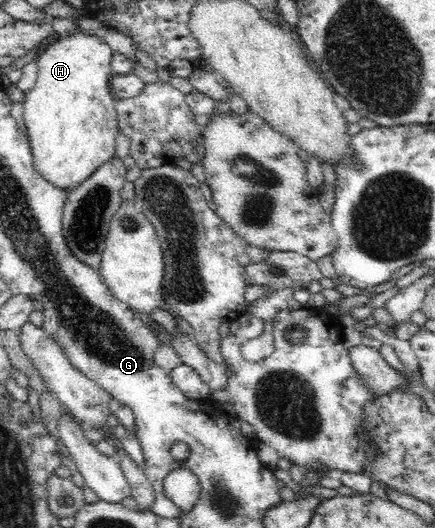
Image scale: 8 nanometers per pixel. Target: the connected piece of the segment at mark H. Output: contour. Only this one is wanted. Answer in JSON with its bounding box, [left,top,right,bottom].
[22,31,119,192]

